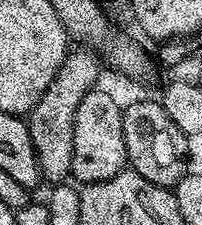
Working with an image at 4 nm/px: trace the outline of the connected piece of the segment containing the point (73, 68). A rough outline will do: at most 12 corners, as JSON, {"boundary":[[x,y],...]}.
{"boundary":[[69,49],[26,115],[45,183],[71,175],[74,116],[101,55]]}

